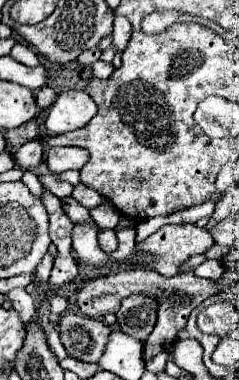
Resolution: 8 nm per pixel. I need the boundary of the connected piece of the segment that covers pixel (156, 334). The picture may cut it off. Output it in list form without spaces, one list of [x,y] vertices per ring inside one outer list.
[[[129,266],[129,268],[121,268],[117,272],[111,272],[107,276],[97,276],[97,278],[89,278],[89,280],[79,282],[77,290],[75,290],[75,304],[79,306],[81,314],[85,314],[89,318],[101,318],[107,312],[117,312],[119,302],[131,294],[151,296],[159,304],[159,310],[157,310],[155,330],[151,332],[151,336],[143,344],[143,360],[149,362],[159,352],[171,348],[171,344],[177,338],[177,332],[181,328],[185,328],[187,318],[189,318],[193,308],[197,308],[205,298],[209,298],[213,294],[221,294],[221,292],[223,292],[223,288],[217,286],[217,282],[209,282],[207,278],[199,278],[193,272],[179,272],[171,278],[165,278],[165,276],[157,274],[155,270],[145,270],[141,266]]]

